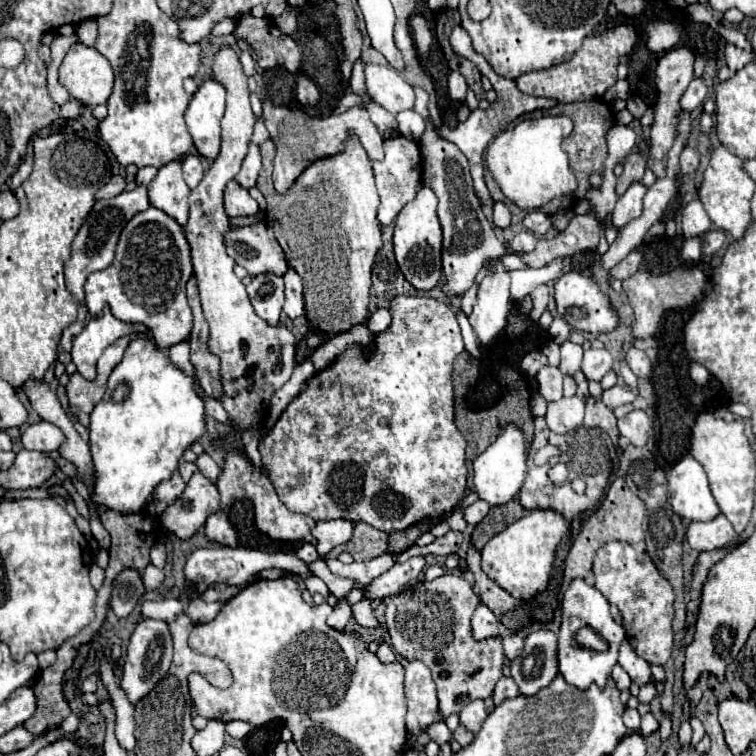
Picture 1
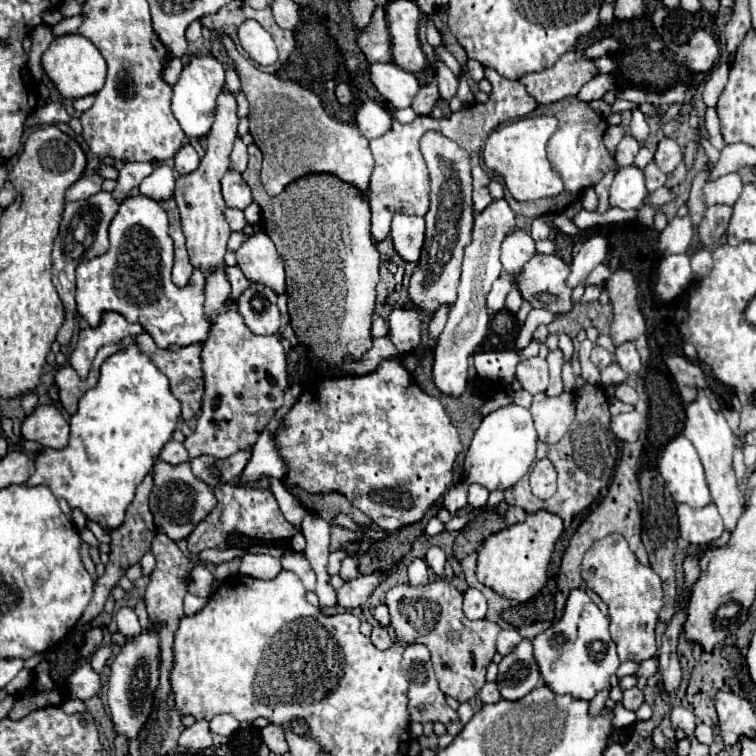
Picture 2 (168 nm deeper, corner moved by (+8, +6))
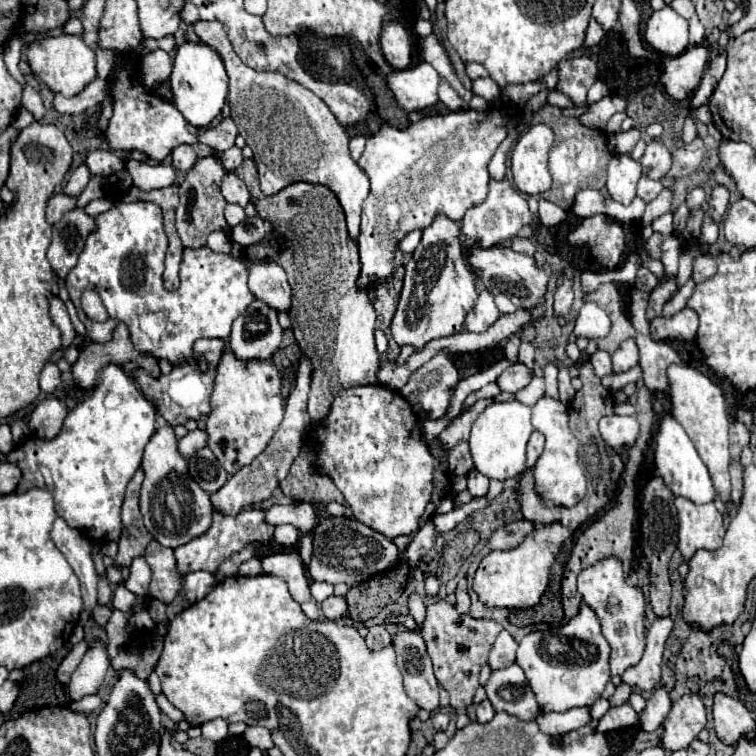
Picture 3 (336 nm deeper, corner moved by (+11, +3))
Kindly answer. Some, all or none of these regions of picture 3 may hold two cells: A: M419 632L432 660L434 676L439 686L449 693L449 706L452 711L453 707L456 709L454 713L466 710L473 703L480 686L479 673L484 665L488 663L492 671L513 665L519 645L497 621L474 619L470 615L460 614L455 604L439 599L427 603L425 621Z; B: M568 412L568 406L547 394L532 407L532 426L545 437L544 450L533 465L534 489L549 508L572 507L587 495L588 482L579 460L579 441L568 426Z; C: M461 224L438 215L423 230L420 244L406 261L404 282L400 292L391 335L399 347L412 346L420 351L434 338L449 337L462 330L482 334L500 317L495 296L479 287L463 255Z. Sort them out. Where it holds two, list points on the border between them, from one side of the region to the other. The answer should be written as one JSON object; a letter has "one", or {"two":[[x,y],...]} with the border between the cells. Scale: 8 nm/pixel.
{"A":{"two":[[503,630],[495,638],[489,651],[487,662]]},"B":"one","C":{"two":[[480,287],[475,302],[463,318],[463,329]]}}

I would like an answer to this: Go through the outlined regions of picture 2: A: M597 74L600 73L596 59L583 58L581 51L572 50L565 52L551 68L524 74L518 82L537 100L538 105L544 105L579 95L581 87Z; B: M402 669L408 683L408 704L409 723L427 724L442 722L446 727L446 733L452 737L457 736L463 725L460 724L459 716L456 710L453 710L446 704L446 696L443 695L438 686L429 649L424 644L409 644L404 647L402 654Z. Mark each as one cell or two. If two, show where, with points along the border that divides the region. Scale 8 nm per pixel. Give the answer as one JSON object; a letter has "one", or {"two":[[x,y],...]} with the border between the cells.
{"A":"one","B":"one"}

